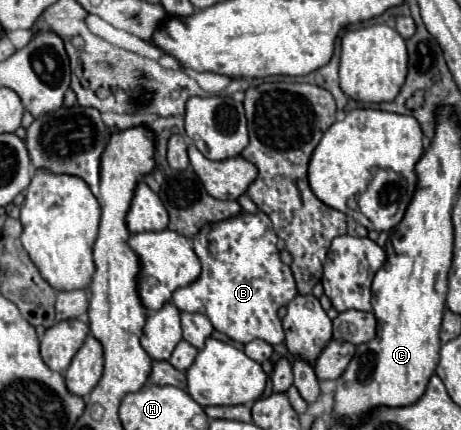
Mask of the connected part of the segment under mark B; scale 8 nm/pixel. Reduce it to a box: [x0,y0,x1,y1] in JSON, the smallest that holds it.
[173,213,295,345]

